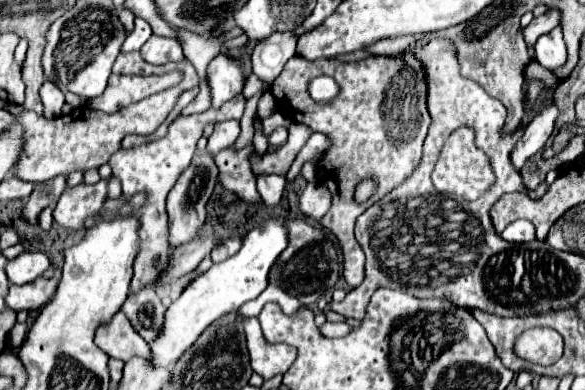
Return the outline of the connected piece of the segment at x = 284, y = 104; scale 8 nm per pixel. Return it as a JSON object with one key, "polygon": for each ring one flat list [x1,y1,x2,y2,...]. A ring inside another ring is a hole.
{"polygon":[[417,38,417,44,399,56,371,56,347,64,327,58,309,62,301,56,293,56,271,84,271,94,283,116,331,138,331,148,317,164,319,182,333,194,333,206,329,214,321,218,321,226,339,238,345,258,343,276,351,288,359,286,365,276,365,254,353,236,357,216,375,200,397,188,421,160,421,146,429,126,425,68,415,56,415,48,421,46,423,40],[323,74,335,78,341,86,339,96,331,102,315,102,307,92,309,80],[367,178,371,178,377,188,367,202,355,202,357,184]]}

